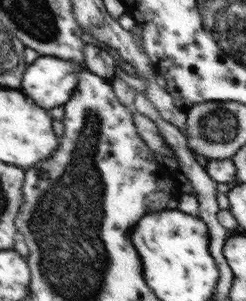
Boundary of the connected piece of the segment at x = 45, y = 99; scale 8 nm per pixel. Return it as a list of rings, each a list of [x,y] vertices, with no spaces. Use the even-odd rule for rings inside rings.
[[[40,56],[23,74],[21,92],[51,111],[69,103],[78,87],[80,67],[59,57]]]

